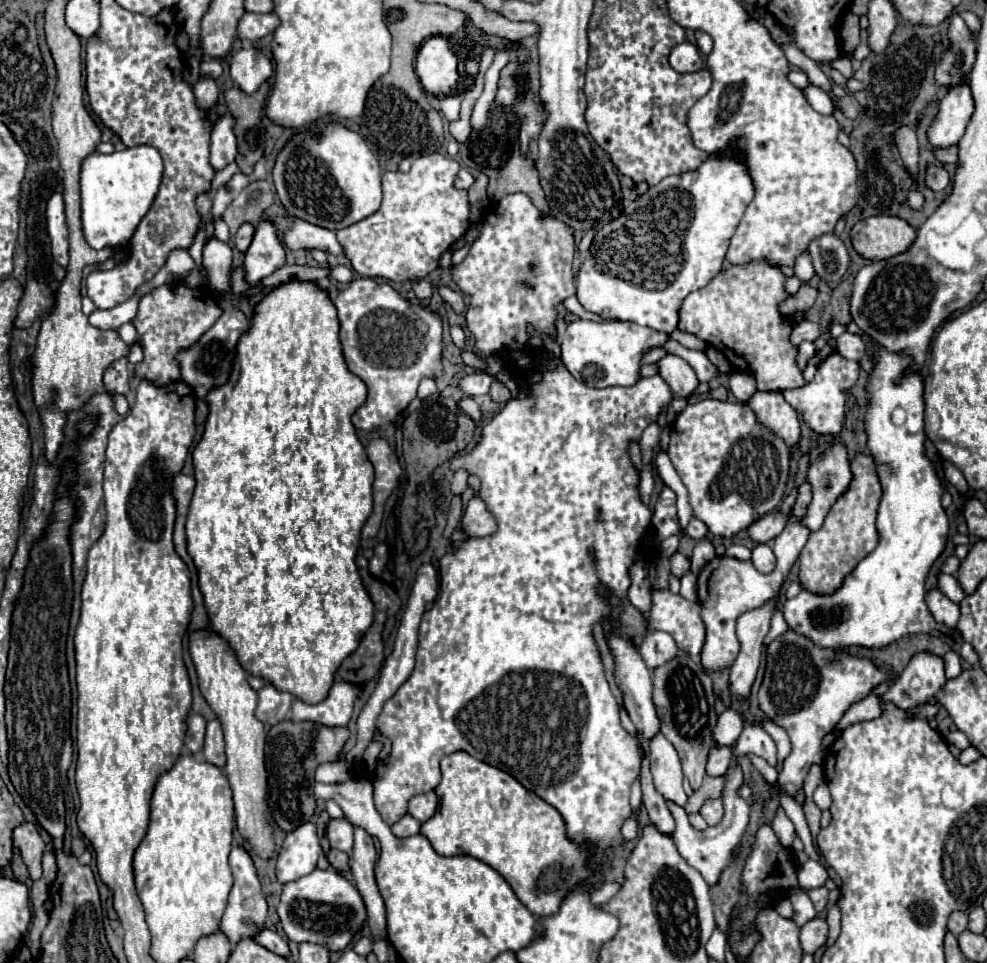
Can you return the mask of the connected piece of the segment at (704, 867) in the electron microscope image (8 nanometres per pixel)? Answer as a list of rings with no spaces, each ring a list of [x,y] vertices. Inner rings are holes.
[[[734,760],[734,762],[730,764],[728,772],[726,772],[726,784],[724,784],[724,792],[722,792],[724,818],[720,820],[720,824],[716,824],[716,826],[712,826],[712,828],[706,828],[706,830],[702,830],[702,832],[694,830],[694,828],[690,826],[688,814],[684,812],[684,808],[676,806],[674,802],[668,802],[668,808],[670,808],[670,812],[672,812],[674,820],[676,820],[676,830],[674,830],[674,834],[672,834],[672,840],[674,840],[676,848],[678,848],[678,852],[682,854],[682,858],[684,858],[692,868],[696,868],[696,870],[702,874],[702,878],[706,880],[708,886],[716,886],[716,884],[718,884],[722,870],[730,864],[730,860],[732,860],[732,856],[734,856],[734,852],[736,852],[736,848],[738,848],[738,844],[740,844],[740,838],[742,838],[742,834],[744,834],[744,830],[746,830],[746,826],[748,826],[750,806],[748,806],[748,802],[746,802],[744,798],[740,798],[740,794],[738,794],[738,790],[740,790],[744,784],[746,784],[746,782],[744,782],[742,768],[740,768],[740,764]]]

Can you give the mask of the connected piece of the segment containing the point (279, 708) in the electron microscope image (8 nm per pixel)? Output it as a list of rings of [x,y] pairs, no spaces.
[[[266,684],[258,692],[258,706],[254,714],[262,724],[274,726],[288,718],[290,706],[292,706],[292,696],[288,692],[280,692],[274,686]]]

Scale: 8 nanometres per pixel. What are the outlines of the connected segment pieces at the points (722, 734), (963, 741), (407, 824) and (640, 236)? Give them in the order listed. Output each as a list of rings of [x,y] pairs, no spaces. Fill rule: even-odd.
[[[724,702],[724,704],[726,704],[726,710],[714,728],[714,738],[718,744],[728,746],[738,740],[738,736],[742,732],[742,720],[740,720],[740,716],[736,716],[734,710],[730,710],[728,702]]]
[[[960,730],[950,732],[950,734],[946,736],[946,742],[948,742],[948,744],[954,744],[958,750],[964,750],[964,748],[968,748],[968,746],[970,746],[968,738],[966,738],[966,736],[964,736]]]
[[[410,814],[402,816],[394,826],[392,826],[392,834],[396,838],[408,838],[408,836],[414,836],[420,832],[420,822],[414,820]]]
[[[726,152],[724,156],[710,156],[696,172],[686,172],[686,174],[680,174],[680,176],[668,176],[664,178],[658,186],[652,186],[648,188],[646,194],[642,194],[640,198],[636,198],[634,202],[630,202],[624,212],[612,220],[610,224],[602,226],[590,246],[590,252],[588,256],[582,260],[582,266],[578,270],[578,276],[576,276],[576,296],[578,296],[578,302],[592,314],[598,314],[602,318],[616,318],[616,320],[628,320],[628,322],[634,322],[634,324],[640,324],[640,326],[650,326],[654,330],[660,330],[660,332],[674,332],[678,328],[678,320],[680,320],[680,306],[682,306],[682,300],[692,292],[692,290],[698,290],[702,286],[706,286],[714,276],[720,274],[722,270],[722,262],[724,262],[724,256],[726,256],[726,250],[728,250],[728,244],[730,244],[730,238],[736,230],[736,226],[740,224],[740,218],[744,216],[744,210],[746,206],[752,202],[754,198],[754,184],[748,176],[748,170],[744,166],[742,160],[738,158],[730,158],[730,152]]]

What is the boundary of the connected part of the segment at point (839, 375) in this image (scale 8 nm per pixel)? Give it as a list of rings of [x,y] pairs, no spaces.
[[[832,352],[816,370],[816,376],[810,384],[796,388],[796,390],[784,390],[784,398],[786,402],[802,414],[804,422],[816,432],[816,434],[832,434],[838,436],[840,428],[842,428],[842,418],[844,418],[844,404],[846,404],[846,396],[844,392],[850,390],[856,380],[858,380],[858,372],[860,366],[858,362],[846,360],[842,358],[838,352]]]

